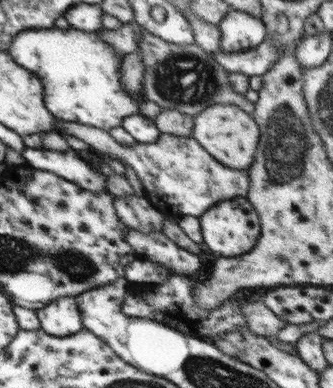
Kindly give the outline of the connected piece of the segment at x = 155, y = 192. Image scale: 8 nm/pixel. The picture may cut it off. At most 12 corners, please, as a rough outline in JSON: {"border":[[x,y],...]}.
{"border":[[60,120],[60,134],[130,165],[165,217],[200,217],[247,197],[249,169],[192,137],[126,147],[109,130]]}

